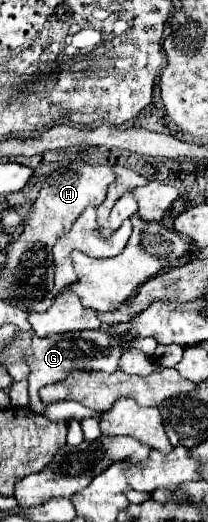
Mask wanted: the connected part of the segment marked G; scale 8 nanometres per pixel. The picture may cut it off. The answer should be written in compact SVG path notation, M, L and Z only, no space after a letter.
M75 331L75 333L55 333L55 335L47 335L47 337L37 337L33 333L31 339L31 359L27 359L29 365L29 395L37 397L37 391L47 385L47 383L57 383L61 379L65 379L73 369L83 369L83 371L115 371L119 357L125 349L135 347L141 349L147 355L155 353L157 341L153 339L141 339L141 341L133 341L129 345L121 345L117 341L113 341L113 337L109 337L105 331Z

